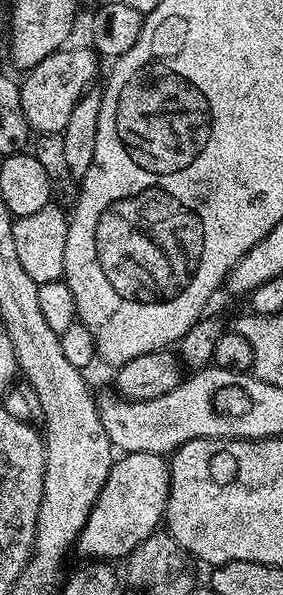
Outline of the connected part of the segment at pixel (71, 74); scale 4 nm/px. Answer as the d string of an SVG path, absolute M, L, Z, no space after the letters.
M66 46L43 57L43 61L39 61L39 65L31 68L24 76L25 79L20 80L23 113L30 128L38 136L61 134L79 97L94 86L93 78L97 75L98 56L88 46L85 46L86 48L73 46Z

